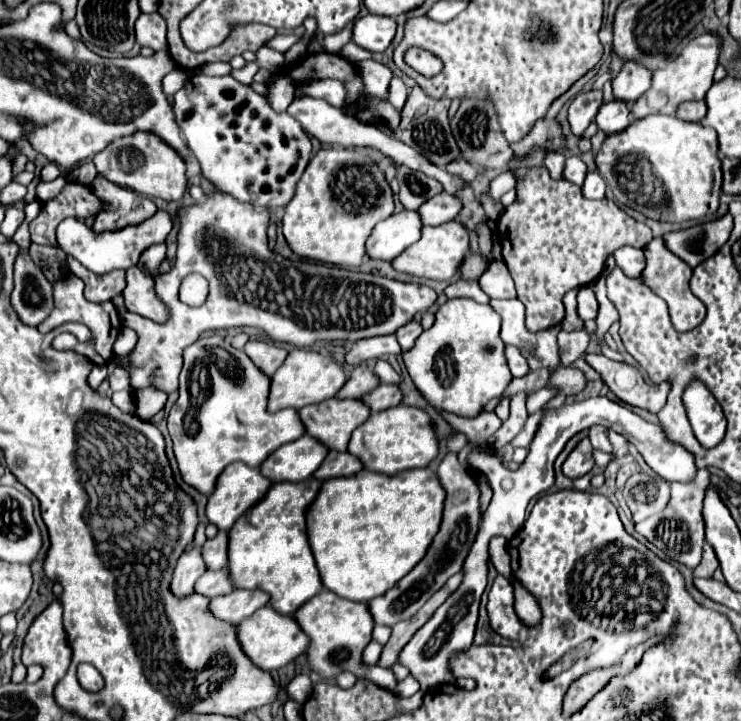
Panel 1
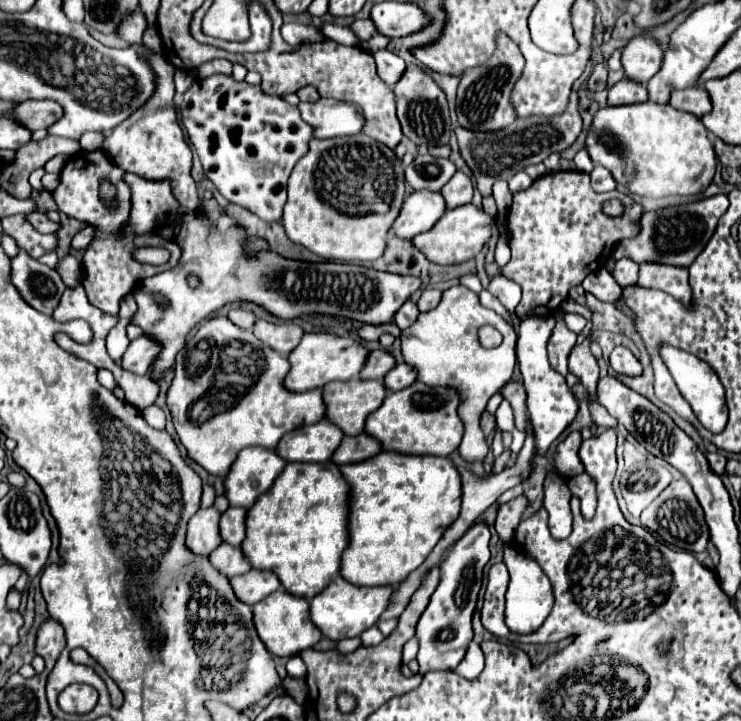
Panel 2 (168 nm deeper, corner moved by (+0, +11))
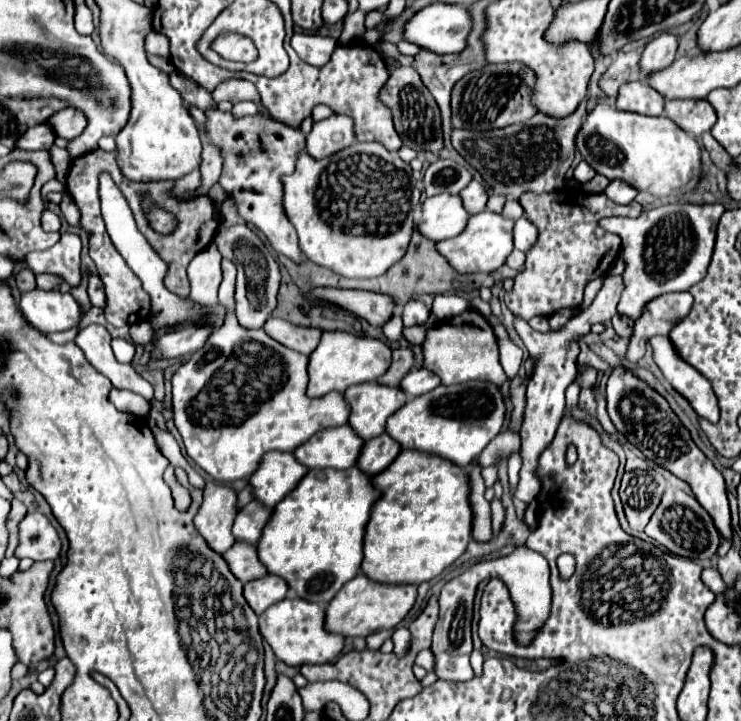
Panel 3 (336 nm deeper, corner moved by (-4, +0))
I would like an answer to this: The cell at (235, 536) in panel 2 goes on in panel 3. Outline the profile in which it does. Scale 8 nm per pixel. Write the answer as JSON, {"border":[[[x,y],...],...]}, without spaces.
{"border":[[[251,501],[249,505],[245,505],[239,511],[239,515],[235,519],[235,525],[233,525],[235,539],[247,539],[249,543],[255,545],[261,537],[263,527],[271,519],[271,515],[273,515],[271,507],[265,507],[259,501]]]}

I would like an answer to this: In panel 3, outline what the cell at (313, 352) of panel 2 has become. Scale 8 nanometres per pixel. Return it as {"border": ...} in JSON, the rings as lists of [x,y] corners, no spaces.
{"border":[[[325,331],[317,349],[309,355],[309,397],[321,397],[329,391],[345,391],[363,381],[375,381],[391,365],[391,347],[385,341],[371,337],[357,337],[345,331]]]}

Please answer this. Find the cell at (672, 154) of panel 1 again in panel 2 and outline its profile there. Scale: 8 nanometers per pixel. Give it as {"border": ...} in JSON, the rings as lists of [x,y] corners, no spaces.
{"border":[[[627,104],[601,108],[587,134],[587,152],[593,162],[603,164],[615,182],[627,192],[643,198],[693,196],[703,192],[715,168],[715,150],[709,130],[695,114],[673,108],[671,104]]]}

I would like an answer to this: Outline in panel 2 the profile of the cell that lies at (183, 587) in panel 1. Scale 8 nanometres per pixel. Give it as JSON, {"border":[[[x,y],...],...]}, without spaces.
{"border":[[[215,508],[199,510],[191,520],[189,520],[189,530],[187,530],[187,548],[197,554],[197,556],[209,556],[219,544],[219,512]]]}

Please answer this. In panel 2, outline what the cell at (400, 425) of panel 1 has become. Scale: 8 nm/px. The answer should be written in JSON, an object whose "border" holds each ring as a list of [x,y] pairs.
{"border":[[[411,384],[401,392],[391,392],[383,404],[367,416],[365,434],[381,442],[383,450],[393,450],[399,454],[431,454],[431,456],[449,456],[459,448],[463,436],[463,424],[457,416],[457,394],[449,388],[433,388],[433,406],[423,402],[431,394],[431,388],[425,384]]]}

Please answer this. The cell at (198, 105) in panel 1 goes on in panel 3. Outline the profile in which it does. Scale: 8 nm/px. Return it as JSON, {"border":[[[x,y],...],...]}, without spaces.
{"border":[[[207,111],[207,131],[205,137],[209,143],[217,145],[223,153],[225,165],[219,183],[227,191],[229,197],[235,199],[239,215],[253,223],[259,231],[265,233],[271,247],[291,259],[293,263],[303,263],[303,253],[299,249],[297,233],[289,219],[285,219],[285,211],[281,207],[281,175],[293,173],[297,153],[305,149],[305,135],[289,127],[281,121],[261,119],[261,115],[233,119],[231,113],[223,111]]]}

